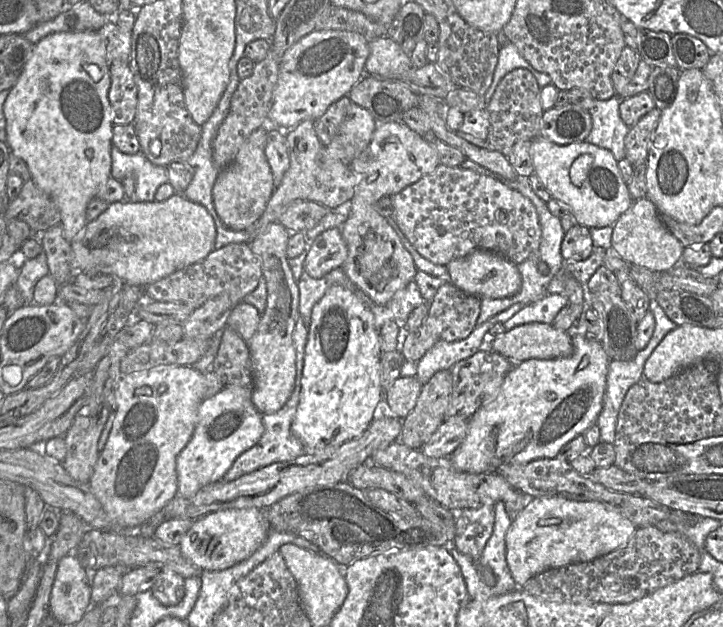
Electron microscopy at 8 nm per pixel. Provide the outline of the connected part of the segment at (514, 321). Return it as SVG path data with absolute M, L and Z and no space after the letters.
M548 293L542 299L525 304L521 310L503 323L506 331L529 323L551 324L557 314L569 304L562 293Z

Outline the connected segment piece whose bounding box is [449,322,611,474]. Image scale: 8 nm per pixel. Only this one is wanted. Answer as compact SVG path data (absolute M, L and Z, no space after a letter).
M577 322L571 328L569 328L567 332L571 336L574 348L573 353L570 356L554 359L529 359L512 366L510 371L507 373L495 399L490 401L488 404L482 406L470 418L466 438L449 457L456 469L458 469L459 471L474 474L495 473L496 470L504 464L526 464L528 462L541 458L555 458L562 454L565 446L572 439L579 435L585 434L585 432L597 422L598 416L603 407L603 398L606 391L608 366L611 360L603 348L602 342L591 341L577 331Z

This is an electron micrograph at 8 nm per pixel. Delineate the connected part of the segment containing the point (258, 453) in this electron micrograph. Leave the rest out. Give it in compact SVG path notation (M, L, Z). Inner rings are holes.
M299 316L293 332L293 342L296 350L296 382L294 390L286 404L277 412L263 413L264 433L260 440L250 449L243 452L233 463L230 470L225 474L223 480L232 481L243 475L254 472L260 468L277 462L294 460L304 454L304 446L299 438L292 432L291 425L299 404L301 391L301 377L304 365L305 346L307 336L307 325Z

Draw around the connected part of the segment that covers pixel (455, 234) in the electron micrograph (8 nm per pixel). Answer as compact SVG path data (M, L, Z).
M440 164L432 173L391 196L394 219L416 251L439 265L447 265L474 250L496 252L509 261L520 264L538 250L542 230L533 203L518 190L498 179L479 174L471 169Z

